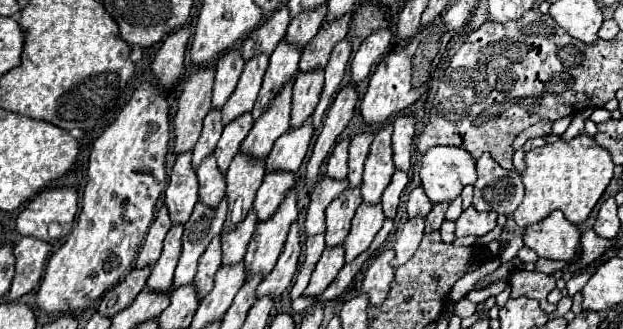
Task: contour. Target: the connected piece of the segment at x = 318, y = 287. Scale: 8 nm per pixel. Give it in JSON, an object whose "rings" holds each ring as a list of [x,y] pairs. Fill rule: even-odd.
{"rings":[[[325,247],[321,259],[317,261],[317,267],[313,271],[313,277],[309,281],[309,287],[305,289],[305,295],[319,295],[327,289],[327,285],[335,279],[335,275],[339,273],[339,269],[345,263],[345,249],[341,247]]]}

